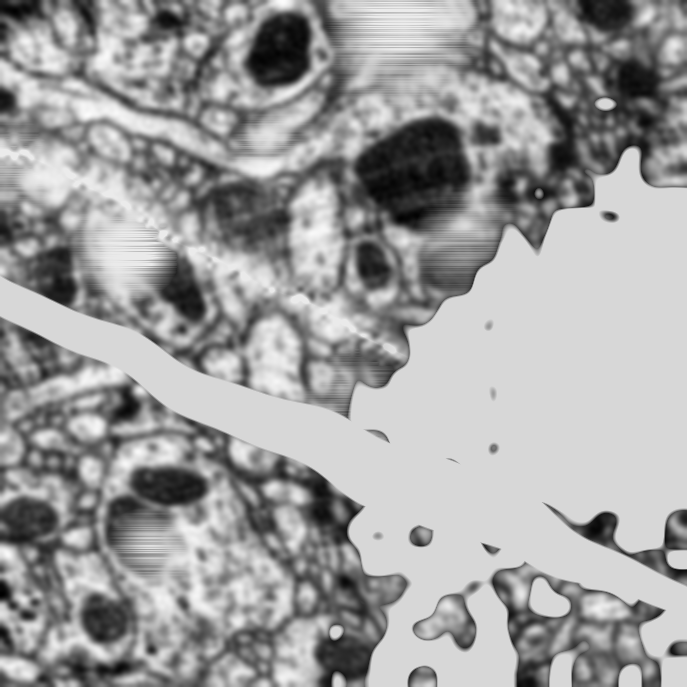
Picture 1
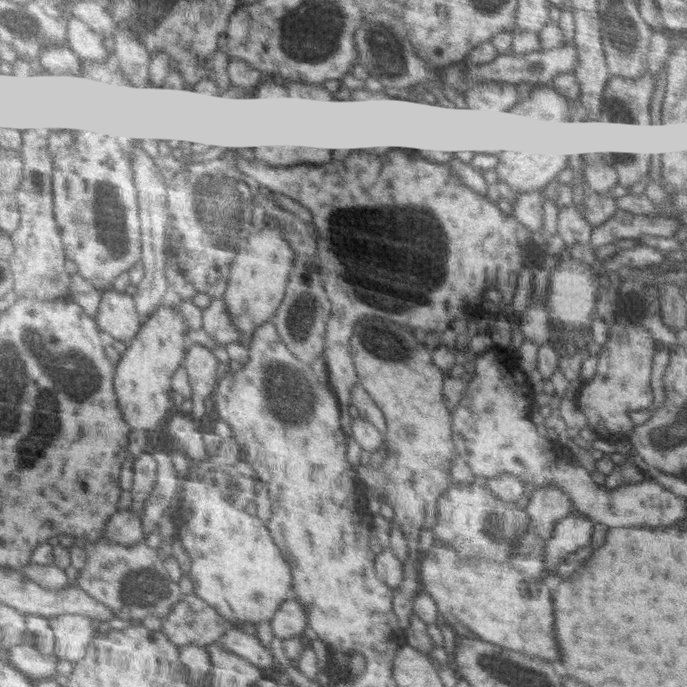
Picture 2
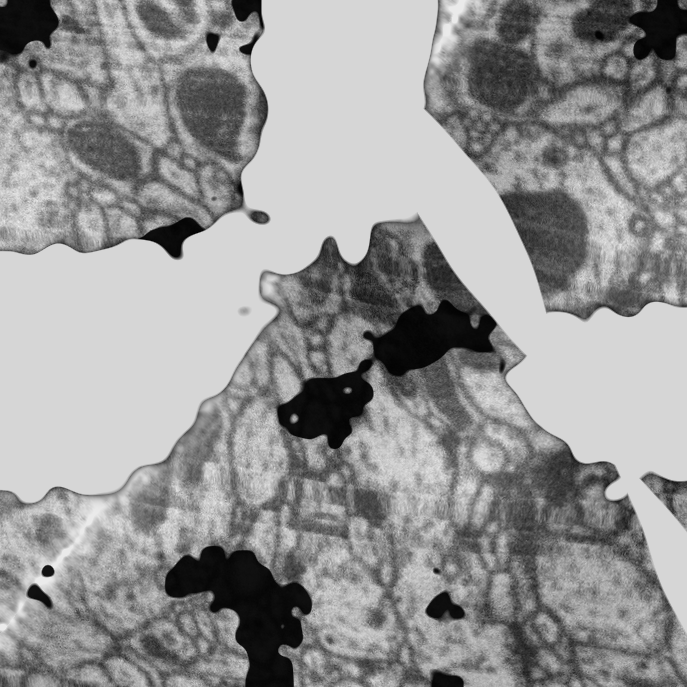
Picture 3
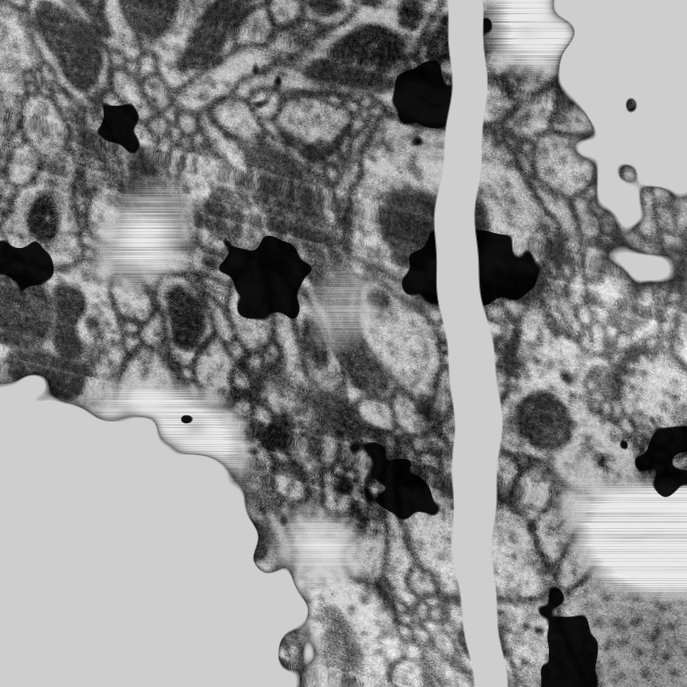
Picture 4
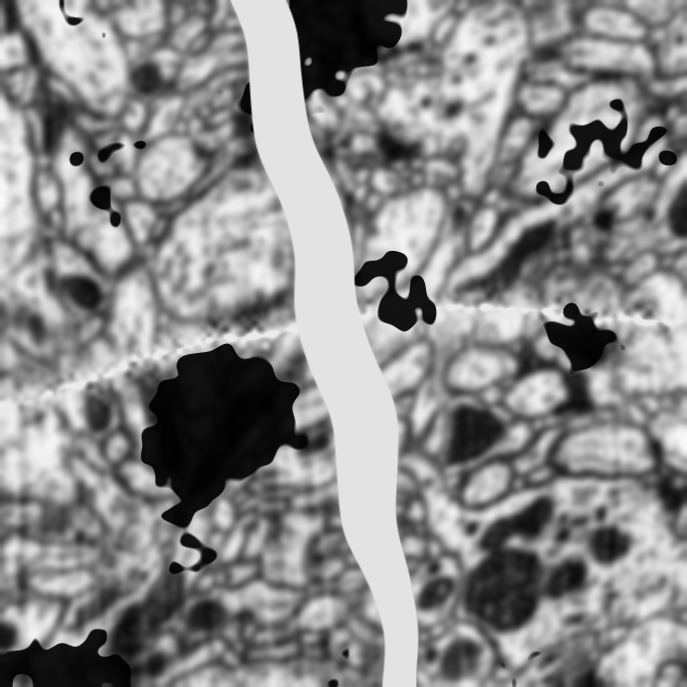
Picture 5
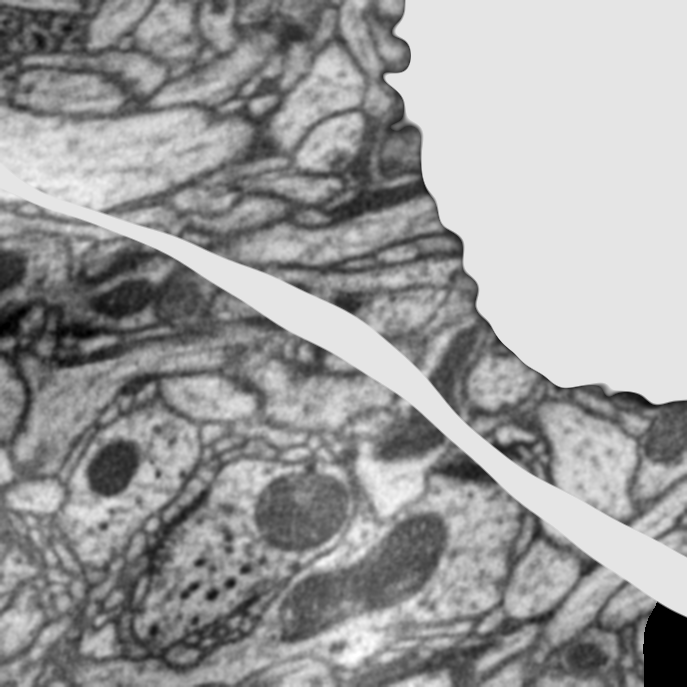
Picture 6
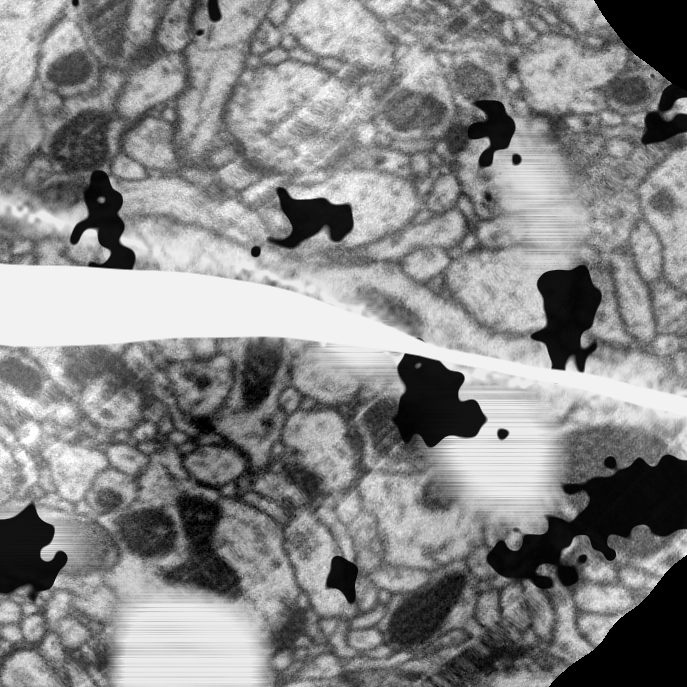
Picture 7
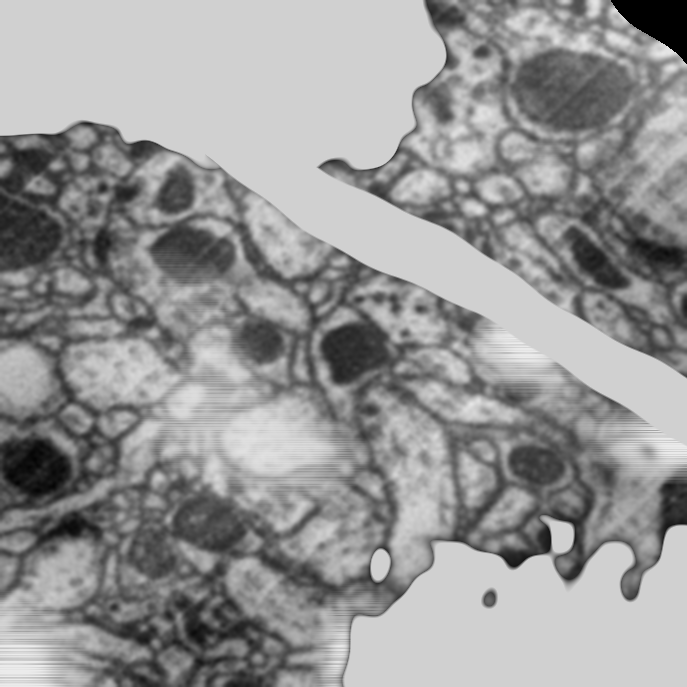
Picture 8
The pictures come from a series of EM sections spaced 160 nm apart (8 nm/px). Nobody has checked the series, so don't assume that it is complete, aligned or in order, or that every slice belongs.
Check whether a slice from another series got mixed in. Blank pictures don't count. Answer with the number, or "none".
6

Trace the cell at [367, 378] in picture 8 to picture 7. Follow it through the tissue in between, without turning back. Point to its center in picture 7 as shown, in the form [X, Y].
[249, 413]

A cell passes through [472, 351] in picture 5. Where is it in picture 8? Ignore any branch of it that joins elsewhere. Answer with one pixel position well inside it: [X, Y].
[271, 300]

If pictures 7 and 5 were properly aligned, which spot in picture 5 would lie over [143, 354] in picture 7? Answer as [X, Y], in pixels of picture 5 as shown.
[302, 489]

